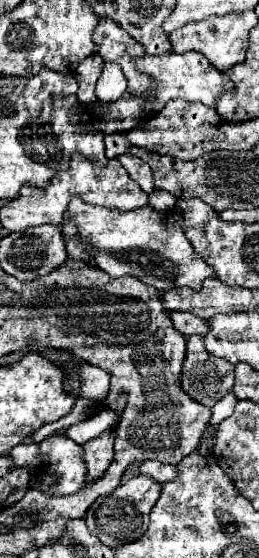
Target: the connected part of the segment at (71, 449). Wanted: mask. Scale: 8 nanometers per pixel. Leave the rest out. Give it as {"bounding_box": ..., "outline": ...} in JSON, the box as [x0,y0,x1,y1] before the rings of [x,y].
{"bounding_box":[40,435,86,495],"outline":[[[50,435],[40,443],[40,453],[56,483],[50,485],[46,495],[70,495],[86,485],[84,451],[66,435]]]}

